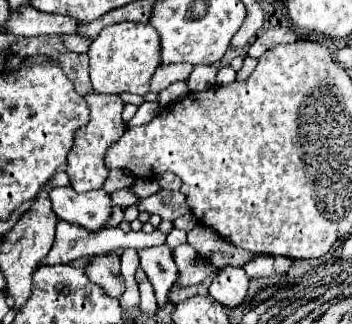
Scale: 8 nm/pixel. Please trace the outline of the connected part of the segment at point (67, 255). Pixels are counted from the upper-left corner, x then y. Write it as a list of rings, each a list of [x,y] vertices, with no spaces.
[[[58,220],[56,224],[56,240],[52,250],[46,256],[46,264],[68,264],[70,260],[76,258],[84,258],[90,254],[104,254],[104,252],[112,252],[112,250],[120,250],[120,248],[150,248],[150,246],[160,246],[164,244],[166,234],[160,230],[154,230],[152,234],[146,232],[122,232],[120,228],[104,228],[100,232],[90,232],[78,224],[66,224],[64,220]]]

